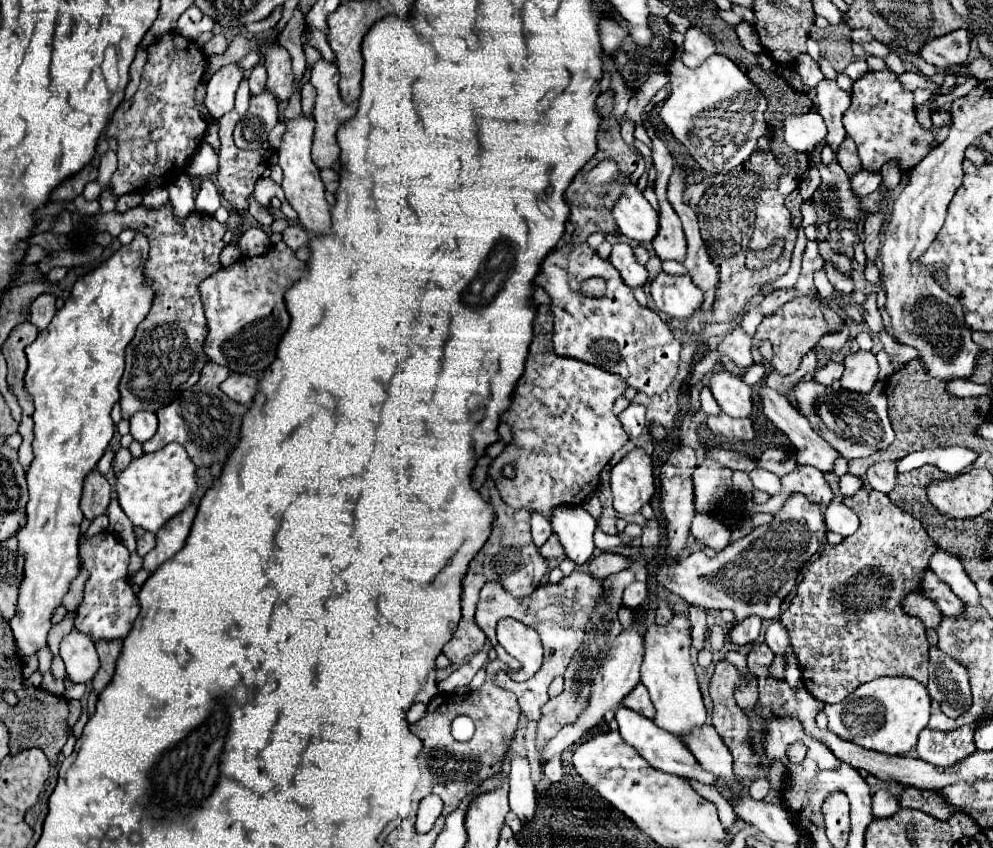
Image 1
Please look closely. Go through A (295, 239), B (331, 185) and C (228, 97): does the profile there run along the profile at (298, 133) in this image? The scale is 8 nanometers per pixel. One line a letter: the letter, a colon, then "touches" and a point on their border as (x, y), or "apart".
A: touches (305, 229)
B: touches (322, 180)
C: apart

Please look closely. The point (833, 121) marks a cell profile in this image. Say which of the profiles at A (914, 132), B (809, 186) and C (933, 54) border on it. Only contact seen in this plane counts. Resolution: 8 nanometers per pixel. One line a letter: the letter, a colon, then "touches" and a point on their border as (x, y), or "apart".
A: touches (844, 113)
B: apart
C: apart

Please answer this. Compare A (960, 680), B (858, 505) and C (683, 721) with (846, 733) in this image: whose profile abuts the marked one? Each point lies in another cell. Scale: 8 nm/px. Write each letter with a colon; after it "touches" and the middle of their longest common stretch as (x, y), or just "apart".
A: touches (928, 692)
B: touches (877, 678)
C: apart

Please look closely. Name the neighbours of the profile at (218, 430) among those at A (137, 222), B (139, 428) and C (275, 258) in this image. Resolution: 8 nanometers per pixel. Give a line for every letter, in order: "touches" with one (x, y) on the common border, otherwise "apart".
A: touches (184, 391)
B: touches (156, 428)
C: touches (220, 364)

